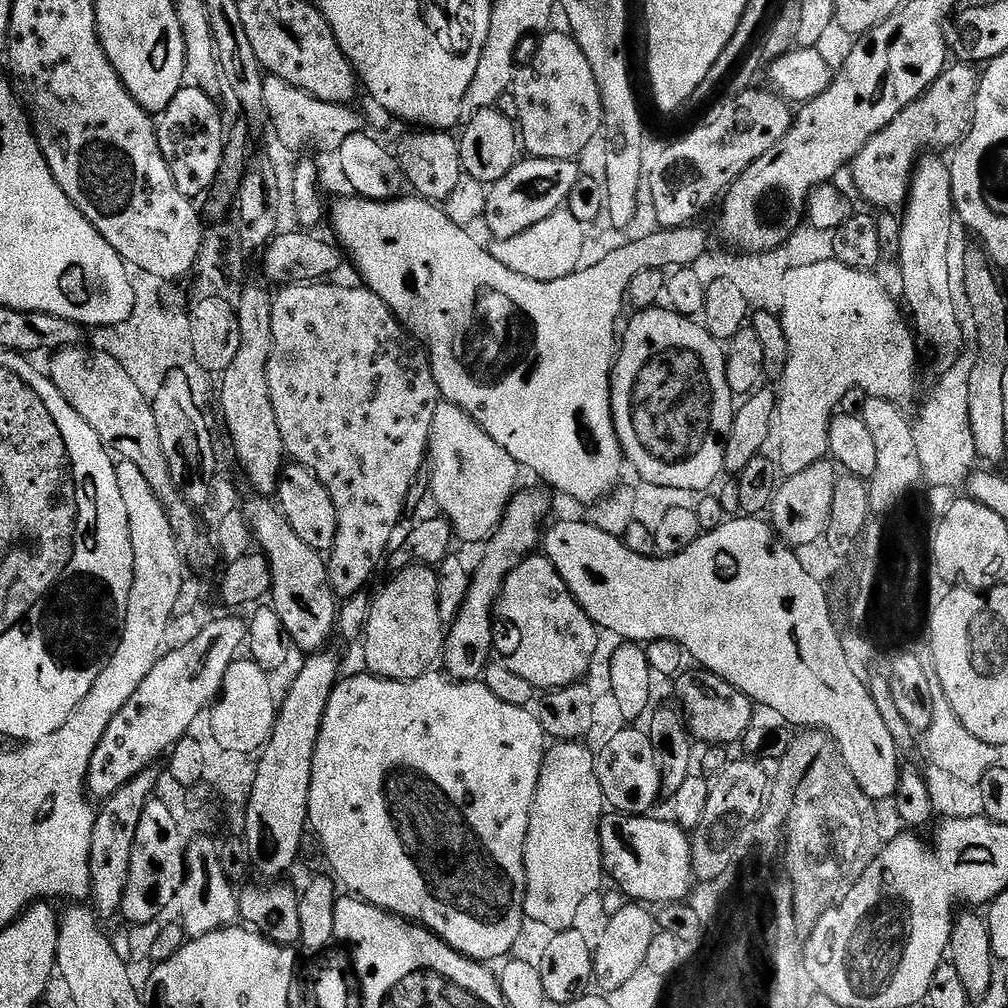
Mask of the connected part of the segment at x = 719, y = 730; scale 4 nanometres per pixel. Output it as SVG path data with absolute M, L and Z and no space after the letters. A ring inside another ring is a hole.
M703 670L695 671L689 676L680 674L674 680L680 692L678 708L682 713L685 725L699 743L701 740L701 745L731 746L732 743L735 745L753 727L754 705L752 701L747 696L741 696L739 690L730 686L722 678Z

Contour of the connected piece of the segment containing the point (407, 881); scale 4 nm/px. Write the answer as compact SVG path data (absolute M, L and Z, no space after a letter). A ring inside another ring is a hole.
M436 670L427 672L417 680L382 680L379 676L363 675L341 679L337 683L330 694L314 750L308 823L320 841L322 856L330 872L332 868L331 875L345 893L427 928L439 940L445 940L456 952L471 960L493 962L499 956L507 957L507 952L515 946L520 931L526 925L524 843L546 751L546 737L535 711L498 702L498 698L494 698L482 682L457 682Z

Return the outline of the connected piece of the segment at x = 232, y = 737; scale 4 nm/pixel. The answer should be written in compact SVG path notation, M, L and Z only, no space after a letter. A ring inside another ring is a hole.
M237 658L226 670L224 684L220 688L218 699L211 705L208 724L212 727L212 736L216 744L224 752L233 752L236 756L244 756L247 752L259 753L272 736L276 725L278 711L277 697L272 697L273 677L265 672L262 666L258 666L250 658Z

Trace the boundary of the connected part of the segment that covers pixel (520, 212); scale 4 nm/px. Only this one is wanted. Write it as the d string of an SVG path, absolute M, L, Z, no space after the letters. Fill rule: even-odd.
M525 157L517 161L498 182L492 184L485 193L482 209L492 238L505 241L528 230L543 218L559 211L566 203L570 192L582 178L579 163L573 160L538 159Z

